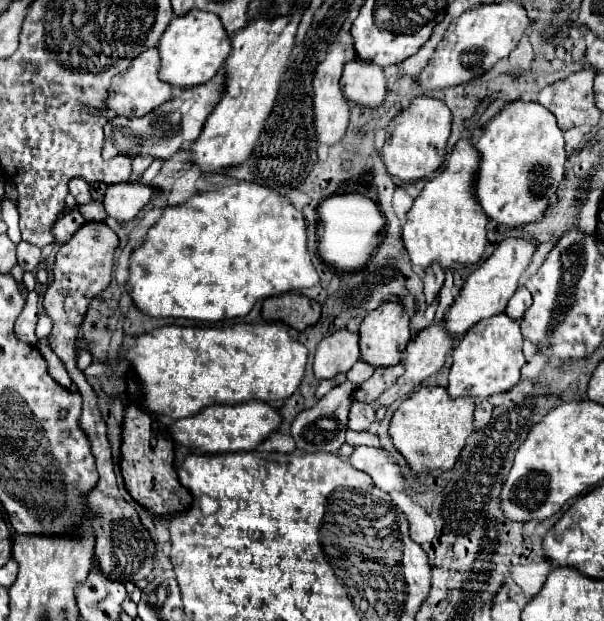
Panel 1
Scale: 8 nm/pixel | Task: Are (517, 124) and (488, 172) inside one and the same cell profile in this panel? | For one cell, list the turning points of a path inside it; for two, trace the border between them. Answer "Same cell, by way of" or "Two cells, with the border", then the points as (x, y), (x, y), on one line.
Same cell, by way of (501, 146)

